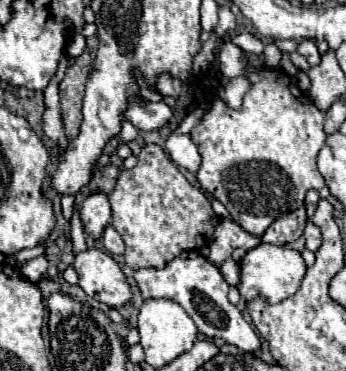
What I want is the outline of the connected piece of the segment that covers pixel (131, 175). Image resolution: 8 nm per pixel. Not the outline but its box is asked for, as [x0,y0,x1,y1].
[109,145,219,269]

